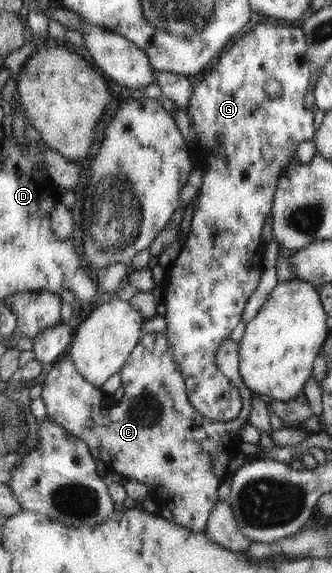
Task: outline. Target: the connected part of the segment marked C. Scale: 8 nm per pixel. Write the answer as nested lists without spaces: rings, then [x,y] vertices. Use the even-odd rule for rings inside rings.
[[[160,332],[143,335],[139,344],[132,350],[131,356],[127,358],[126,364],[119,370],[124,387],[124,395],[120,399],[109,398],[101,387],[84,380],[69,355],[46,373],[40,398],[47,408],[46,418],[83,439],[91,454],[104,462],[108,470],[145,484],[150,490],[148,498],[159,508],[170,509],[175,523],[187,527],[188,530],[204,533],[209,522],[208,516],[211,516],[211,510],[217,505],[218,488],[230,462],[230,441],[240,438],[240,430],[247,423],[250,414],[250,396],[253,393],[244,384],[239,373],[239,343],[234,343],[230,338],[224,341],[217,350],[216,361],[219,362],[224,376],[238,389],[242,397],[243,410],[234,420],[214,421],[195,409],[188,398],[188,387],[183,374],[179,371],[179,366],[167,345],[167,338]]]

